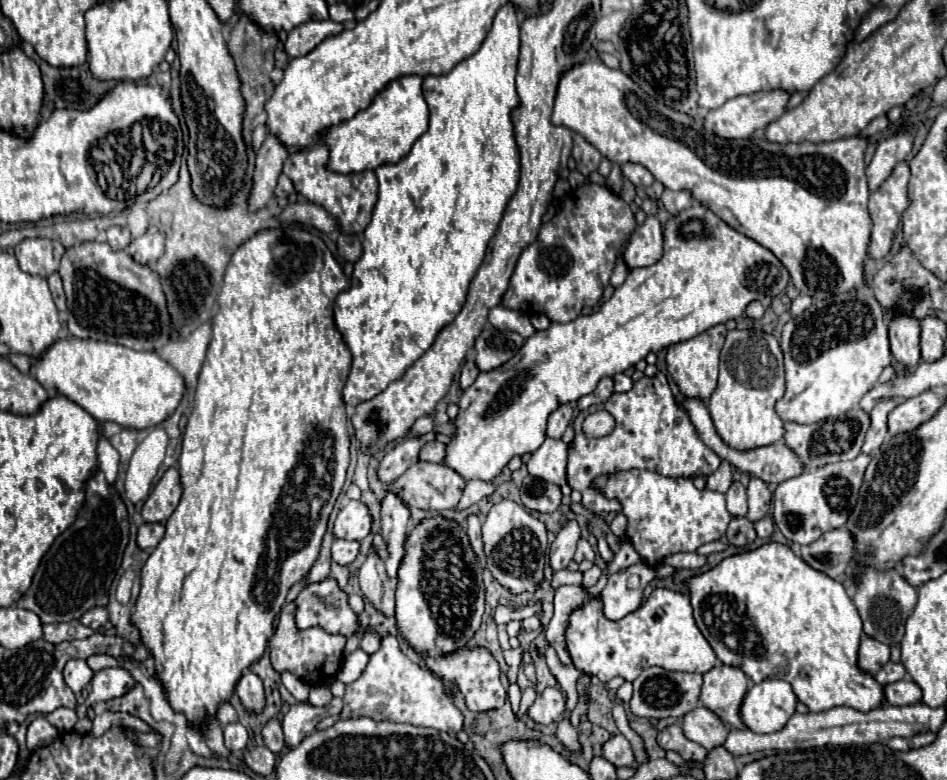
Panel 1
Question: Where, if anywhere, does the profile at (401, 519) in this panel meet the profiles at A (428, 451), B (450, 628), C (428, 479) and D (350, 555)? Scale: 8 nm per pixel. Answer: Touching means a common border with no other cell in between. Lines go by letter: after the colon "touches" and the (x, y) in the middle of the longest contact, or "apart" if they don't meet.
A: apart
B: touches (404, 551)
C: touches (399, 497)
D: apart

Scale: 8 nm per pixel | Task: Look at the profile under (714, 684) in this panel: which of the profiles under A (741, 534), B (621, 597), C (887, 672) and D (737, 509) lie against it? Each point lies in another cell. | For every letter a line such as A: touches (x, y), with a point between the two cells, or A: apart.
A: apart
B: apart
C: apart
D: apart

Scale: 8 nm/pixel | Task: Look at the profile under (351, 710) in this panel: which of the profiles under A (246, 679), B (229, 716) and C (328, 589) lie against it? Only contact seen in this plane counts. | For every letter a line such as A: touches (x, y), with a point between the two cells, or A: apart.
A: apart
B: apart
C: touches (377, 648)

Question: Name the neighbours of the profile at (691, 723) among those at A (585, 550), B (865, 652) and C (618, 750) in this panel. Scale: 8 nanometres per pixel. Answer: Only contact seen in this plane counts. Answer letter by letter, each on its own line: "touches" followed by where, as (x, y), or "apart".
A: apart
B: apart
C: apart

